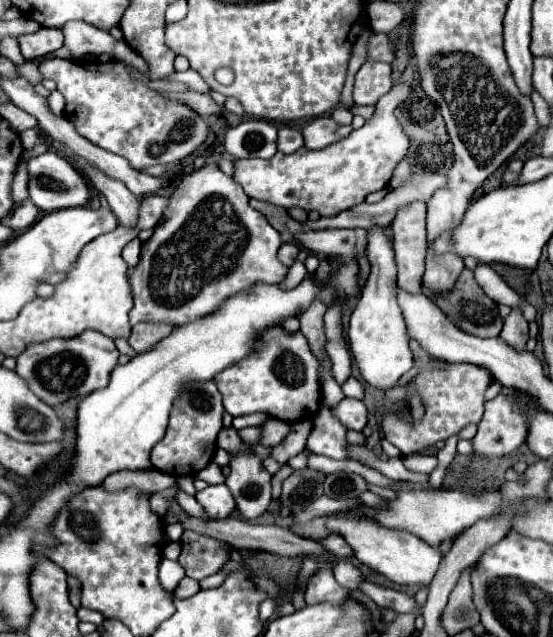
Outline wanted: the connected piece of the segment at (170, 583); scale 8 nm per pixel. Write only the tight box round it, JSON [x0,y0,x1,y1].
[160,560,184,590]

